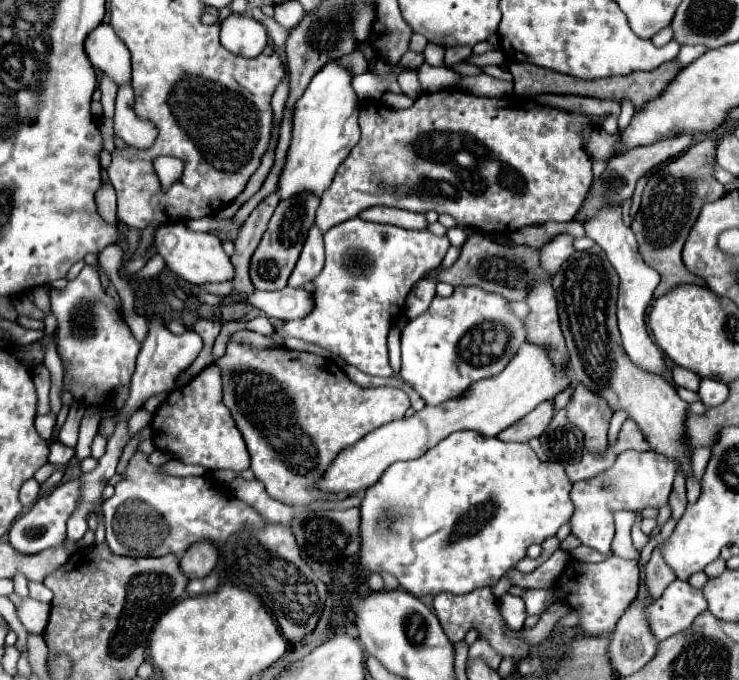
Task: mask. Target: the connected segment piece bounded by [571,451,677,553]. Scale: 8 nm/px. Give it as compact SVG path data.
M625 451L617 455L617 461L611 469L603 471L595 479L579 481L571 489L571 501L575 505L575 513L571 517L571 531L575 537L581 539L583 545L589 545L601 553L611 549L611 541L615 535L613 511L617 509L645 509L645 507L663 507L667 505L669 493L673 489L673 479L677 473L677 463L659 455L655 451L639 453L639 451Z

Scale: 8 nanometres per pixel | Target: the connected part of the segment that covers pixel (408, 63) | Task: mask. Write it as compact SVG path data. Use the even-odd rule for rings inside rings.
M407 51L407 53L403 55L403 59L401 59L399 63L401 63L401 65L405 65L407 69L417 69L419 65L423 65L423 61L425 61L423 53L415 53L415 51Z

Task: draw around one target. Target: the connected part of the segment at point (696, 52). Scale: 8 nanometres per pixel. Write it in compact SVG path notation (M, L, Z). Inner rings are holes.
M685 45L685 47L681 47L681 51L679 51L679 55L677 55L677 63L683 65L683 67L687 67L687 65L693 63L695 59L699 59L705 51L707 51L707 49L701 47L701 45L695 45L695 47Z

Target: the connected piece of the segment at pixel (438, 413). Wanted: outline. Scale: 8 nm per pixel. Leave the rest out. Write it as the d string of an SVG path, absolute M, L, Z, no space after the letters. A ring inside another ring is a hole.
M525 341L523 347L519 347L519 351L515 353L515 357L507 363L503 373L493 375L489 379L481 379L479 383L473 383L459 399L449 399L447 403L441 403L439 407L425 405L413 417L403 417L399 421L381 425L379 429L365 435L359 443L339 453L339 457L327 469L325 477L319 481L319 489L331 491L331 493L365 491L367 487L371 487L371 483L375 483L383 475L383 471L391 463L421 457L431 447L435 447L439 441L443 441L455 431L471 429L487 437L495 437L499 431L523 419L539 403L551 401L557 393L565 391L569 383L571 383L571 377L567 375L567 369L557 367L551 361L547 347Z

